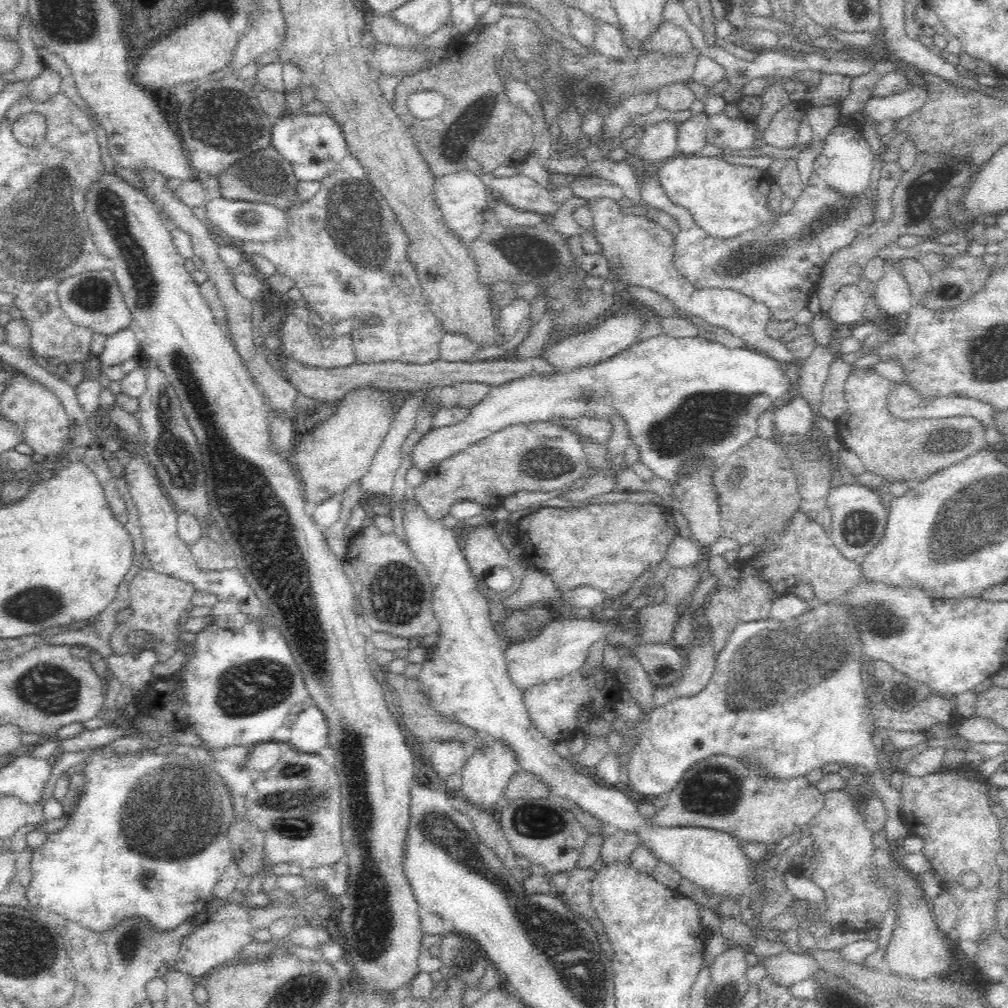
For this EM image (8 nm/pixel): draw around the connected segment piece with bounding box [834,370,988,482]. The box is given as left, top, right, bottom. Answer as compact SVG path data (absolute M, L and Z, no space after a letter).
M852 370L844 384L848 408L834 424L842 448L856 452L868 472L922 482L988 448L988 428L976 418L920 418L900 420L886 412L886 396L894 382L870 370Z

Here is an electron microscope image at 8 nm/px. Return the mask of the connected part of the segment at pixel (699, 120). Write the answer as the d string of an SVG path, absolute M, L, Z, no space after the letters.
M696 114L690 120L680 122L680 132L678 132L678 156L694 156L696 152L700 152L706 144L708 144L708 124L710 124L710 116L704 114Z

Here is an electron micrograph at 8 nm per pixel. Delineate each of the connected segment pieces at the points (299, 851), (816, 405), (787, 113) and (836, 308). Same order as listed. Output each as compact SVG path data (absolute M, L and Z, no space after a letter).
M290 746L284 750L278 764L266 772L260 772L252 790L246 794L246 812L244 816L252 822L260 834L266 838L266 860L268 866L298 866L300 872L318 870L324 866L334 866L346 860L342 846L342 822L340 822L340 778L332 762L326 762L320 754L304 754Z
M816 348L810 358L802 362L800 370L800 396L806 398L814 410L814 422L820 416L820 396L822 388L830 378L830 368L834 362L834 348Z
M790 102L784 106L774 120L770 122L770 128L764 132L764 144L776 146L776 148L792 148L798 144L798 130L800 130L800 120L804 118L800 106L796 102Z
M844 286L834 300L832 310L826 314L830 322L848 324L850 328L858 326L866 312L866 298L858 286Z

